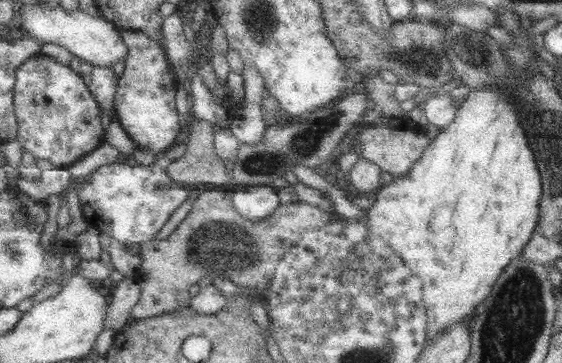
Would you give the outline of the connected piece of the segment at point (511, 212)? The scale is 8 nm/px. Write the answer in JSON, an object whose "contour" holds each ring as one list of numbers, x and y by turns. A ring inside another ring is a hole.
{"contour":[[488,85,477,91,470,90,460,102,457,102,453,121,443,127,434,139,430,140,419,159,409,168,409,171,403,175,394,176,389,184,377,188,370,197,372,204,364,210,364,221,361,222,370,233,379,235,389,247,393,247,397,257,401,257,403,263,407,267,411,267,412,273,419,277,421,300,423,300,426,311,426,341,431,339,434,333,443,331,454,323,459,323,465,315,473,315,475,307,488,297,494,281,501,275,503,269,510,263,511,259,519,256,519,253,529,242,539,215,541,181,539,181,539,173,535,167,535,157,533,157,532,149,529,149,525,132,517,121,516,109,512,104,510,95,506,91,502,91,500,87,488,87]]}

